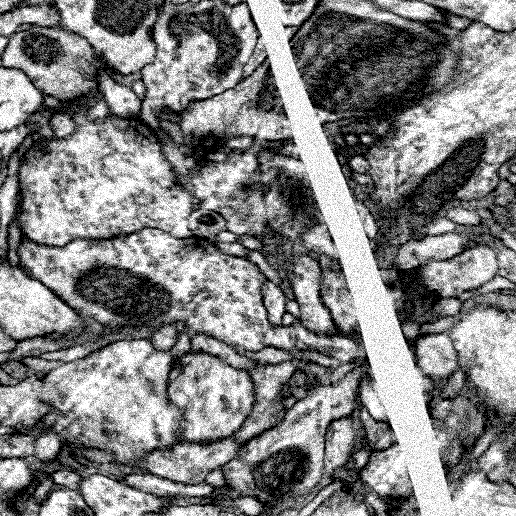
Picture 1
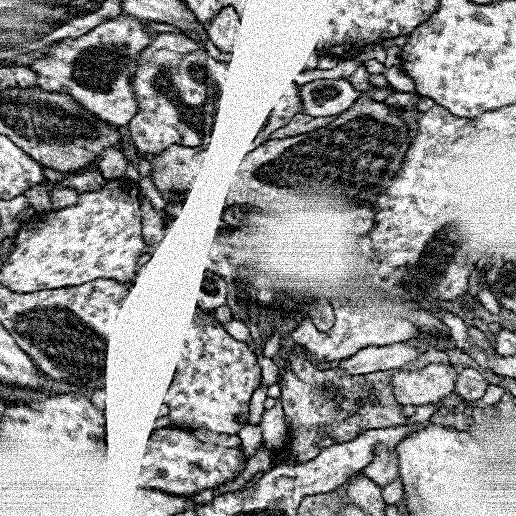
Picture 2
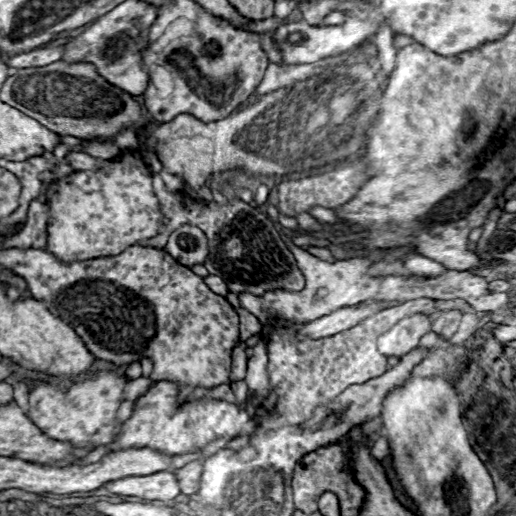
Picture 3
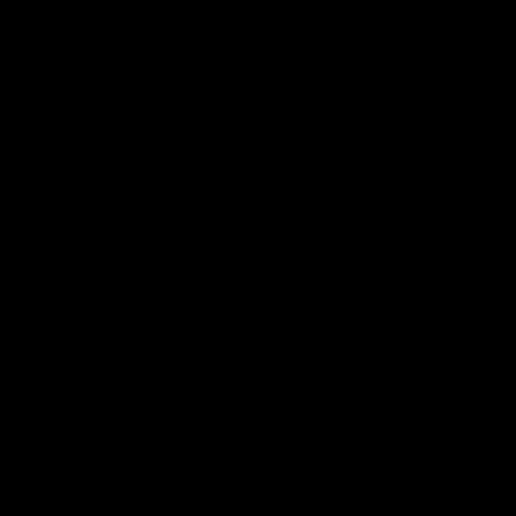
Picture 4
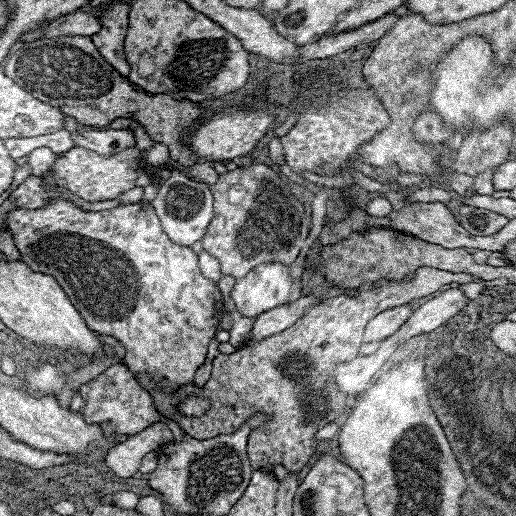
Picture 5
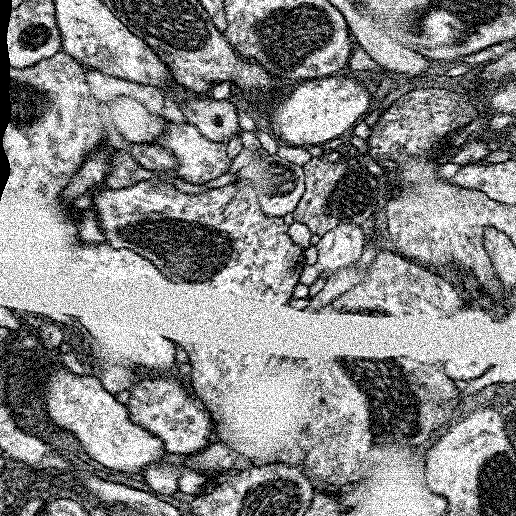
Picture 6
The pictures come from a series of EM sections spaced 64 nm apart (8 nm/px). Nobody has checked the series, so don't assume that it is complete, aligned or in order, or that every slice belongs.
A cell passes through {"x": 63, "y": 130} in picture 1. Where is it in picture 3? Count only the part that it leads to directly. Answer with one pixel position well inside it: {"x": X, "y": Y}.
{"x": 79, "y": 161}

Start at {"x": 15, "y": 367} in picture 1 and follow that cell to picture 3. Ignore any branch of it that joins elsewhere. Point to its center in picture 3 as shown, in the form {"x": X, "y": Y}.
{"x": 2, "y": 394}

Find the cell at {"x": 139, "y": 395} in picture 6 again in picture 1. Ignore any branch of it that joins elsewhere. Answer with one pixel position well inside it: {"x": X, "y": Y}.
{"x": 208, "y": 398}

